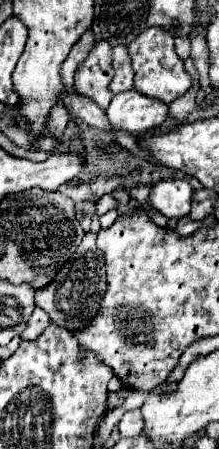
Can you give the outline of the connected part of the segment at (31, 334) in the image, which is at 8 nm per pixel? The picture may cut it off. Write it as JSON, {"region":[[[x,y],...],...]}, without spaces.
{"region":[[[36,308],[36,310],[32,312],[32,316],[30,316],[30,322],[28,322],[26,330],[20,334],[20,338],[22,338],[22,340],[36,340],[48,324],[50,324],[50,318],[46,316],[46,312],[40,310],[40,308]]]}

